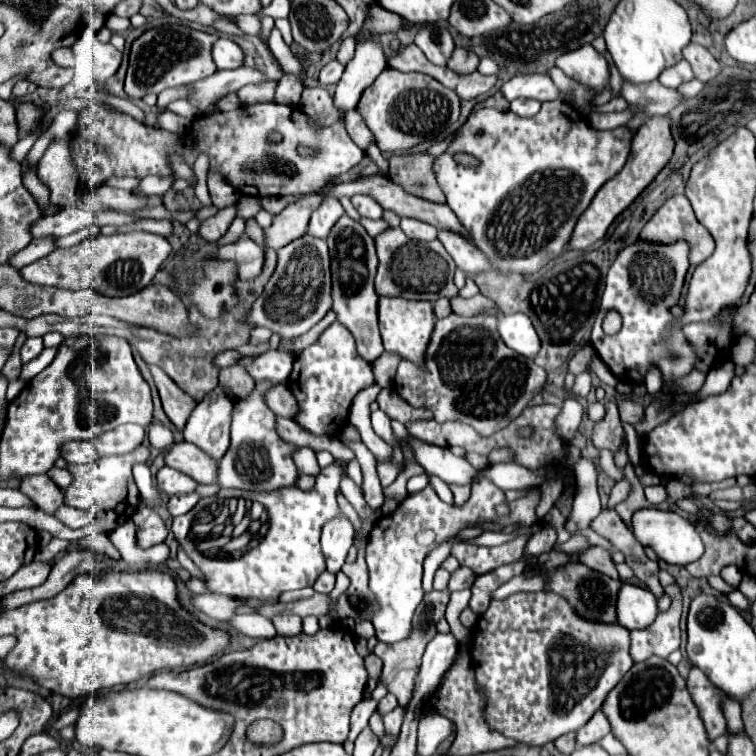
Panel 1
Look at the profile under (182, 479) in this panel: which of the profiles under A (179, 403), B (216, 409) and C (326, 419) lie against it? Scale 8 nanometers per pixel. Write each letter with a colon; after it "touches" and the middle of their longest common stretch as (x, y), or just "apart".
A: apart
B: apart
C: apart

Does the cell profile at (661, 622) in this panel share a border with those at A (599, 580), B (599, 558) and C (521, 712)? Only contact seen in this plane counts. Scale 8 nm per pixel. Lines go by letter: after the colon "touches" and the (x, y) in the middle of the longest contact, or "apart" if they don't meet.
A: apart
B: apart
C: touches (629, 648)

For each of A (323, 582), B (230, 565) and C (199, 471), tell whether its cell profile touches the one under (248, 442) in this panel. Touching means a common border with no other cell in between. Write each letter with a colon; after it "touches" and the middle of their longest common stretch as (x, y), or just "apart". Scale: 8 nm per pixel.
A: apart
B: touches (257, 491)
C: touches (216, 472)

